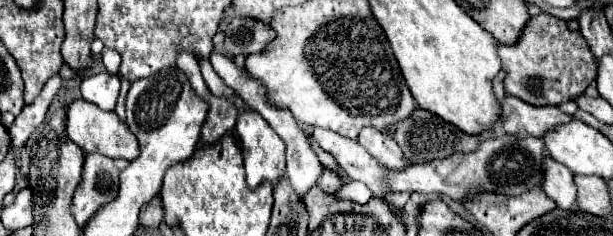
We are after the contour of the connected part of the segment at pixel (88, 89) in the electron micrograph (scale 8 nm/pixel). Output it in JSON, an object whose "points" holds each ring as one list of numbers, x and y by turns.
{"points":[[113,74,87,76,81,82,81,94,87,102,97,104,101,110,115,110,121,82]]}

